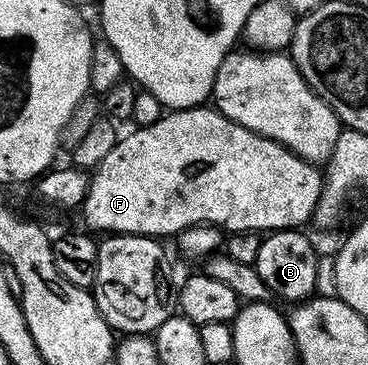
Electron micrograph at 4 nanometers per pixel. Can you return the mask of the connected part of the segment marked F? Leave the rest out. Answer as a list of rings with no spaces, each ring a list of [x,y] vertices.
[[[198,107],[196,109],[175,109],[166,112],[157,122],[150,126],[137,127],[133,129],[134,133],[122,136],[111,147],[107,159],[97,166],[89,182],[89,190],[85,196],[83,212],[85,212],[85,221],[90,225],[88,228],[102,229],[102,234],[116,235],[118,233],[139,233],[143,237],[155,237],[158,239],[172,238],[185,229],[190,229],[196,225],[216,225],[218,229],[226,234],[234,233],[261,233],[262,231],[276,231],[279,229],[296,229],[304,226],[313,216],[316,204],[319,203],[319,197],[322,186],[322,170],[318,166],[312,165],[309,161],[304,161],[297,157],[285,145],[280,145],[278,141],[267,139],[239,123],[224,117],[222,113],[217,112],[213,107]]]

